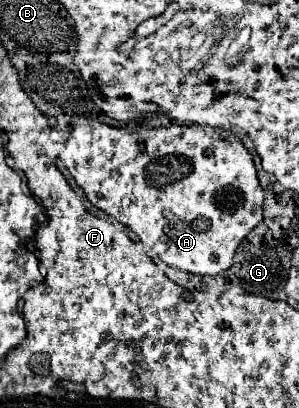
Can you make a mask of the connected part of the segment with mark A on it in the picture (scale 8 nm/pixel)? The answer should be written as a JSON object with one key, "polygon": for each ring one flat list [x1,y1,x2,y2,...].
{"polygon":[[73,115,73,131,61,153,61,163,95,207,135,231,135,235,149,245,161,261,187,273,217,275,233,265,235,249,263,219,266,173,258,173,257,179,257,171,262,169,261,159,250,139,241,140,249,151,239,141,207,137,207,131,197,125,131,131,109,127,93,117]]}

